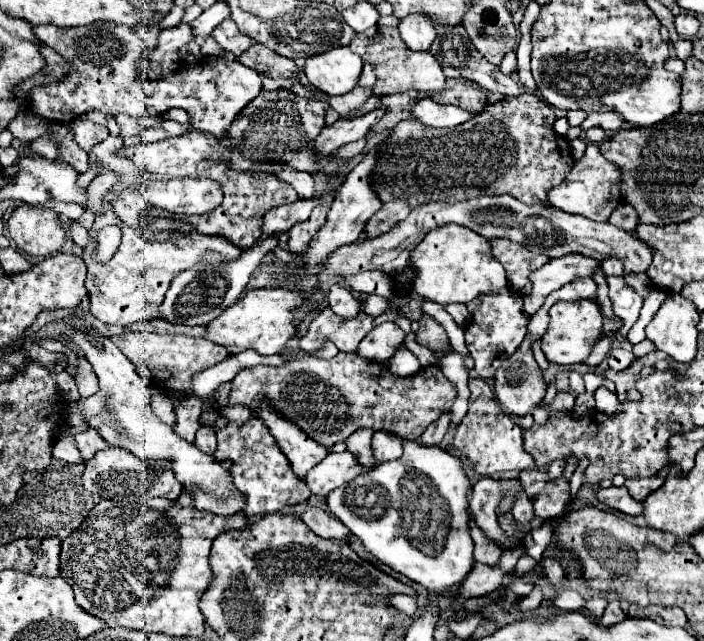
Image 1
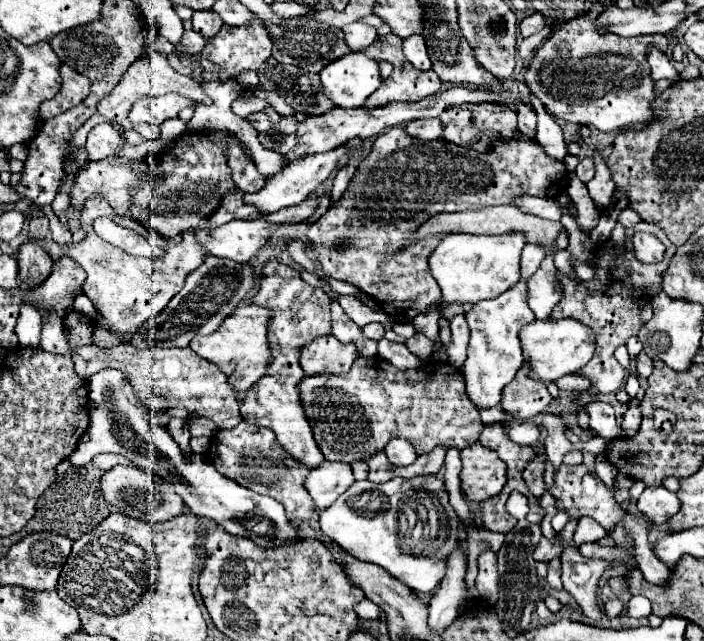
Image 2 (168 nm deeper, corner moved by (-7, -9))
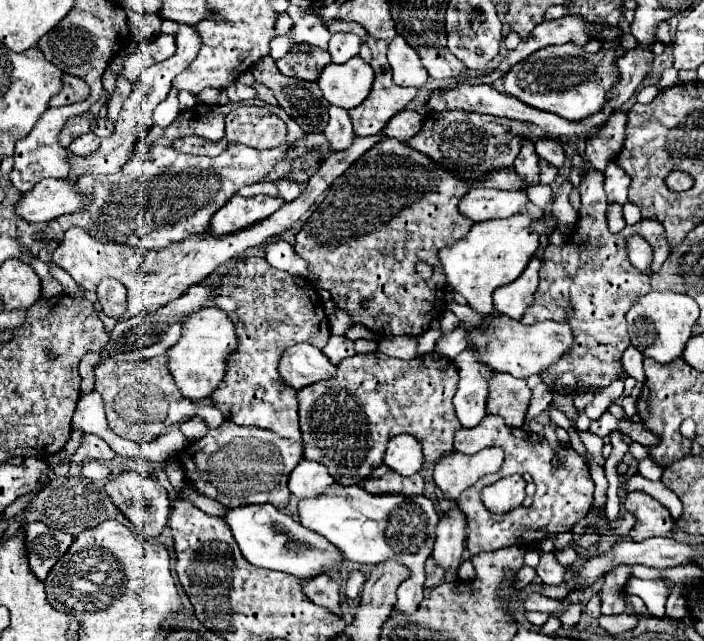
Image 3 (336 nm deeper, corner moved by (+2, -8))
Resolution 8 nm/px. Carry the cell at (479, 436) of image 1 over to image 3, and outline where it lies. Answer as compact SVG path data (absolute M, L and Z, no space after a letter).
M497 447L483 449L475 455L451 453L435 463L433 477L443 491L443 499L457 501L457 497L469 489L483 475L499 471L503 465L503 451Z

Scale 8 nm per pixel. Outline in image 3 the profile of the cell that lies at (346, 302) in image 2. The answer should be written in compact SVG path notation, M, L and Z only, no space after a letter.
M337 309L337 315L335 315L335 319L331 321L331 333L333 333L333 335L343 335L349 327L351 327L351 315L349 315L347 311Z

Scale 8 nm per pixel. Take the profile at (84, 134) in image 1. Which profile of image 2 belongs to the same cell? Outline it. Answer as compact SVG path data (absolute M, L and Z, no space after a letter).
M104 122L90 130L86 152L88 152L88 160L102 160L108 156L139 160L145 159L152 152L162 152L168 146L172 146L172 142L166 142L166 140L154 140L154 142L146 142L140 146L132 146L118 134L116 128Z

